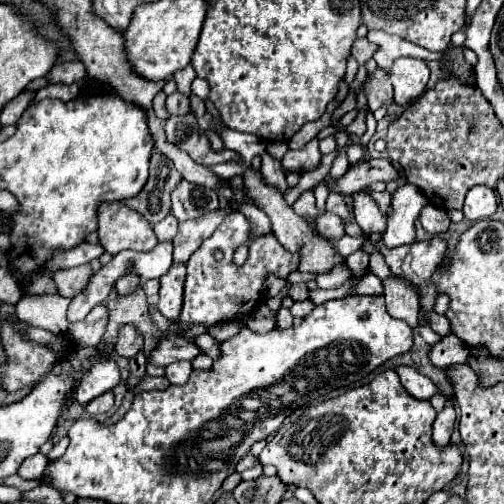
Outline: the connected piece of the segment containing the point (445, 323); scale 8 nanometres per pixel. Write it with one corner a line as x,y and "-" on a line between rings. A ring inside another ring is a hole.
425,312
429,322
431,322
431,330
435,330
439,336
447,336
451,332
451,322
445,316
439,316
435,312

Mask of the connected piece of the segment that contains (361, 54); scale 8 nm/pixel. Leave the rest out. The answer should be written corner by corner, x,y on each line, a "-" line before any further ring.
357,38
357,40
353,42
353,46
351,46
351,56
357,60
359,66
365,66
367,60
373,58
375,50
377,50
377,46
371,44
367,38

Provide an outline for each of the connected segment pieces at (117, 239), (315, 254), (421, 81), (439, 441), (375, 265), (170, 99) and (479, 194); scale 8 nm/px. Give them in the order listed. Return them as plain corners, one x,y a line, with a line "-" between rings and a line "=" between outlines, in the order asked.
105,202
97,212
99,244
105,252
151,250
157,244
151,224
123,202
=
247,168
247,170
243,172
243,178
245,178
247,190
251,192
249,198
253,198
255,204
257,204
261,210
265,210
265,214
271,218
273,234
275,234
275,238
281,242
281,246
285,246
285,248
291,250
291,252
301,254
301,260
299,260
299,270
301,270
301,272
323,274
323,272
331,272
333,266
345,262
345,258
341,258
341,256
335,252
335,248
331,246
331,242
329,242
327,238
323,238
321,234
313,232
311,226
309,226
301,216
297,216
297,214
291,210
289,204
285,204
283,194
281,194
279,190
267,186
267,184
263,182
263,178
261,178
261,174
259,174
257,170
=
399,58
391,68
391,82
395,88
395,102
407,104
417,98
429,80
429,68
419,58
=
447,402
447,406
443,408
443,412
437,414
435,424
433,424
433,442
435,442
435,446
447,446
449,444
453,424
455,424
455,410
453,410
453,404
=
377,250
370,254
369,268
371,272
382,280
395,276
387,266
382,254
=
179,92
167,96
167,112
173,114
173,116
187,114
189,112
189,100
183,94
179,94
=
473,186
473,188
467,192
465,206
463,206
463,214
465,214
467,220
471,220
471,222
485,220
485,218
489,218
495,210
497,210
495,190
487,188
487,186

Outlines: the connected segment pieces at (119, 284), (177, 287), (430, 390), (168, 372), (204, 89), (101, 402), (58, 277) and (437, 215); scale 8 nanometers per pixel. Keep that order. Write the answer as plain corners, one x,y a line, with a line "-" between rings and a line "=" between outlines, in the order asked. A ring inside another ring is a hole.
125,274
115,282
115,290
119,296
127,296
131,294
135,288
139,286
139,278
135,274
=
173,264
171,270
161,278
157,310
165,318
177,318
183,306
183,282
185,282
185,264
=
399,366
397,368
397,374
401,378
401,384
405,386
405,390
417,398
417,400
429,400
435,392
437,392
437,386
423,374
419,374
415,368
409,368
409,366
=
173,362
171,366
165,368
165,378
171,384
185,384
189,374
191,374
191,370
193,370
191,362
=
195,78
195,80
193,80
191,90
193,90
193,94
195,94
197,98
201,98
201,100
207,100
207,98
209,98
209,84
207,84
205,80
201,80
201,78
=
105,392
105,394
101,394
99,398
93,398
93,402
87,402
85,410
87,410
91,416
97,416
97,414
109,412
111,406
113,406
113,394
111,394
111,392
=
81,264
75,268
67,268
67,270
57,270
53,274
57,294
61,294
65,298
73,298
75,294
79,294
87,286
91,274
93,274
93,270
89,264
=
427,204
423,210
421,210
421,216
419,216
423,228
429,232
429,234
443,234
447,228
449,228
449,216
445,210
439,210
431,204

